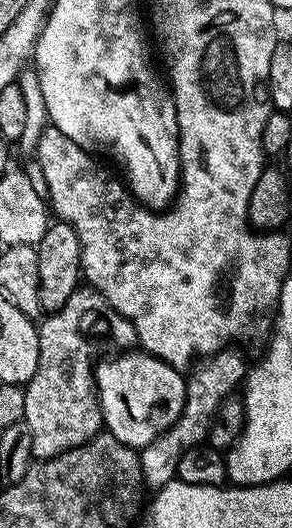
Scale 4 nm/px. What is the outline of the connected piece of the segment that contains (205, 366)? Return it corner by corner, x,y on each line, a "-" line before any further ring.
223,349
214,355
205,356
197,364
198,371
189,372
191,375
186,379
186,404
180,417
163,435
156,437
156,441
141,448
142,478
147,488
157,489
175,482
181,457
187,448
207,442
216,409
220,409
228,396
235,394
234,386
237,383
239,386
248,374
248,363
242,360
240,352
234,350

